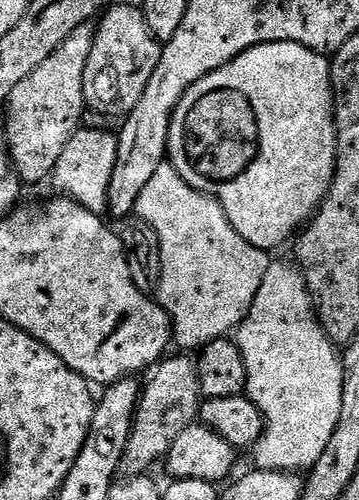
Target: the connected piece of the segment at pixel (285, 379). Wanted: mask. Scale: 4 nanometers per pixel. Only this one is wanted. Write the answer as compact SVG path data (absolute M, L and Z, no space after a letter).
M275 259L268 263L265 282L257 292L257 298L253 298L249 314L237 329L237 343L243 351L247 367L246 395L256 404L266 421L263 436L253 445L254 467L265 472L309 470L317 458L325 454L325 446L329 446L329 440L341 422L343 357L336 341L328 336L319 321L303 269L298 263L290 263Z

